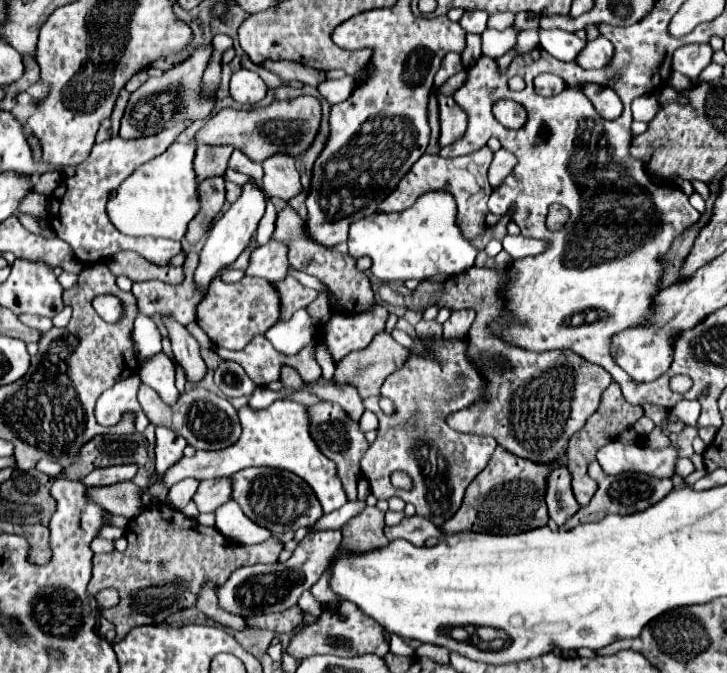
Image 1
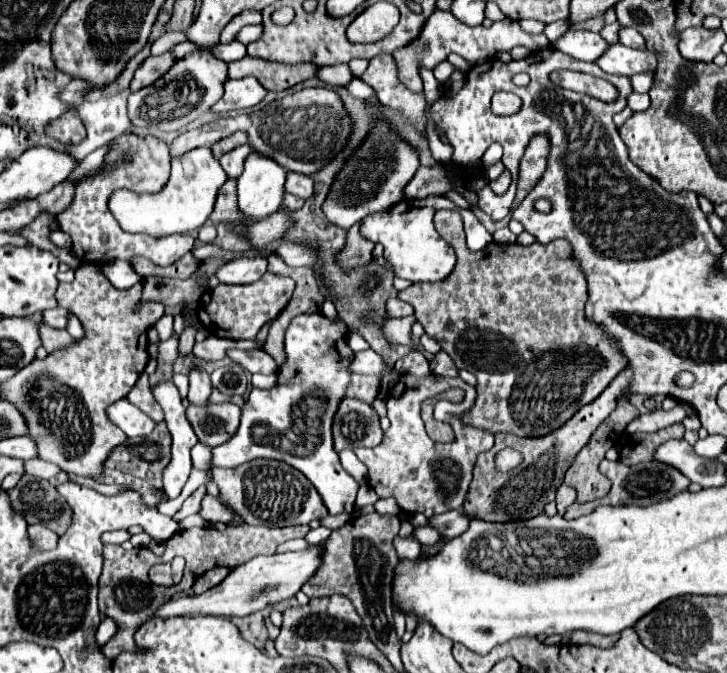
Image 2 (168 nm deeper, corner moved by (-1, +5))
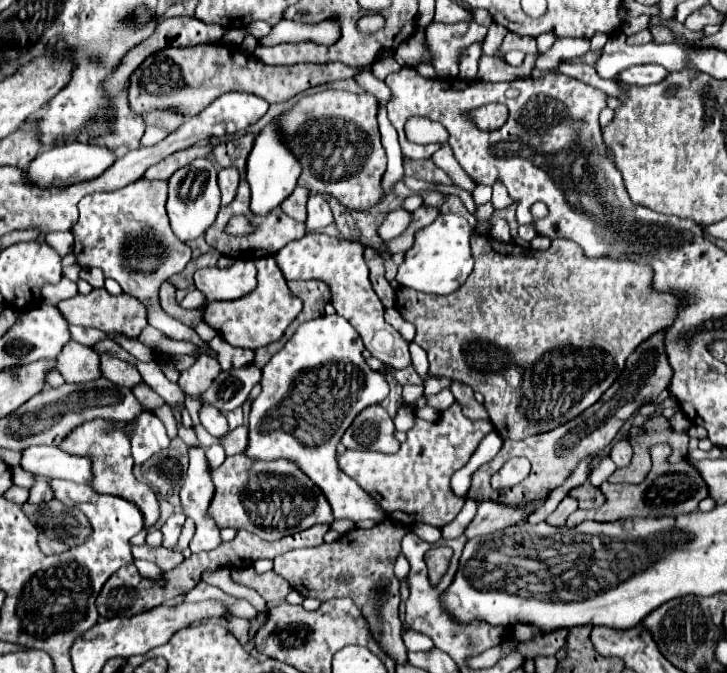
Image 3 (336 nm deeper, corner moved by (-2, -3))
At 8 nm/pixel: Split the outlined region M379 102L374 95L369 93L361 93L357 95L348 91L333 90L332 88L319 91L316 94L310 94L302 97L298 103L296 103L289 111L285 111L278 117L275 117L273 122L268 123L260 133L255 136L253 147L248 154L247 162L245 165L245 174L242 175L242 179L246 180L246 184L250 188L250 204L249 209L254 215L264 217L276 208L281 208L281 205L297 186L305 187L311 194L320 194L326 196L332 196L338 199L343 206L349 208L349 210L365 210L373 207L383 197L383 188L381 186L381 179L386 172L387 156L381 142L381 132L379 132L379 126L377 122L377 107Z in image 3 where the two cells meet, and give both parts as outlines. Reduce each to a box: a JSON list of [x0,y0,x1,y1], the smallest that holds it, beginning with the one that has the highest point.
[[275,88,387,210],[242,122,302,217]]

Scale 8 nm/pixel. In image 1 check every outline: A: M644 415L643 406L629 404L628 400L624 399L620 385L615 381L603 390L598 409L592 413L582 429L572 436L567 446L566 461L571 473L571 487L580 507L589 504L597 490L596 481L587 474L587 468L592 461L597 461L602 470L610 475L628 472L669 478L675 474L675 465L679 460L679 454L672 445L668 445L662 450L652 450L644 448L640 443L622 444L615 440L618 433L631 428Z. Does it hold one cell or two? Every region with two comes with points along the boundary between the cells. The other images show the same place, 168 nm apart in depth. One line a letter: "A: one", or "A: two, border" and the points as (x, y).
A: two, border (614, 437), (595, 452), (595, 460)

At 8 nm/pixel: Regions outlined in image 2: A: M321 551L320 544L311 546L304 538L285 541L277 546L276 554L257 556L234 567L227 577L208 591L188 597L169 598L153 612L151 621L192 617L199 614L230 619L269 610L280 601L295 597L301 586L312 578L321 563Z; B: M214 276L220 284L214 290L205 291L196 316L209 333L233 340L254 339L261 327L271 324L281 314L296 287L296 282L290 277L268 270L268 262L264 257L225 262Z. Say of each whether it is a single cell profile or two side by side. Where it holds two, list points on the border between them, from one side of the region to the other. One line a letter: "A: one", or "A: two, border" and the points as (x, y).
A: two, border (310, 546), (303, 550), (276, 554)
B: two, border (268, 270), (250, 283), (220, 284)

